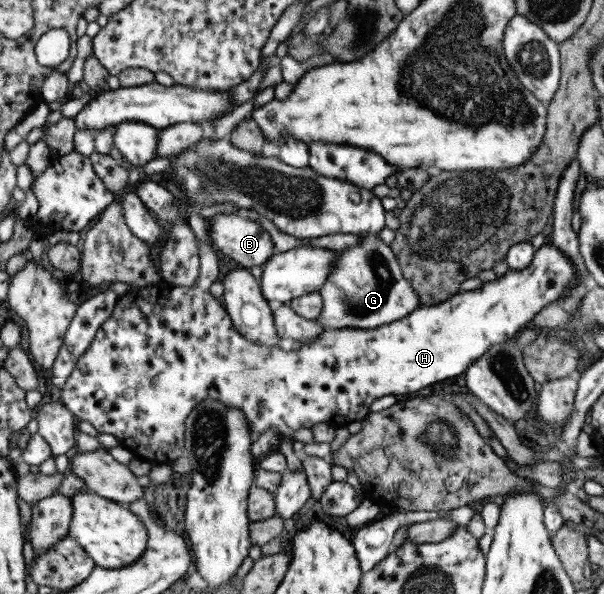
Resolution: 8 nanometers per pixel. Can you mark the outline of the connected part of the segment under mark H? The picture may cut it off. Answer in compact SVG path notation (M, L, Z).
M191 211L188 215L187 222L192 230L192 234L197 238L199 244L199 258L200 258L200 275L198 279L194 281L194 286L174 285L168 284L164 281L154 284L152 287L144 286L144 288L138 288L130 290L125 295L119 297L114 310L110 315L110 318L104 321L92 340L92 344L86 348L86 352L80 356L80 360L76 362L74 370L70 373L66 383L61 388L63 404L68 410L72 411L76 420L82 421L87 420L94 426L99 432L104 434L113 434L123 447L133 454L134 458L139 457L144 462L150 463L152 466L159 468L168 469L178 458L184 457L185 446L184 446L184 422L186 422L186 416L192 412L192 408L198 406L198 402L204 402L205 400L218 400L222 404L226 404L228 408L238 408L240 412L244 412L244 418L250 426L253 438L256 439L260 434L268 432L270 428L274 428L281 438L294 439L294 432L302 430L302 428L312 428L316 424L327 423L334 429L339 429L342 426L347 426L350 422L362 421L368 413L371 412L370 406L374 400L382 398L382 396L388 396L392 394L410 394L411 392L418 392L430 384L437 382L446 381L453 377L462 376L466 369L472 365L473 361L484 355L486 351L492 345L504 342L505 340L513 340L514 336L522 330L524 330L529 322L531 322L546 306L554 300L560 300L566 287L576 287L576 268L572 264L572 260L568 256L555 248L553 244L546 244L535 252L534 258L532 258L532 264L524 270L514 270L510 268L507 272L492 280L492 282L483 282L482 288L478 290L470 290L468 292L462 290L454 296L450 296L446 302L436 304L434 306L424 306L416 308L412 313L407 314L406 317L396 320L390 324L384 324L382 326L365 329L365 328L343 328L343 329L326 329L322 331L316 339L303 343L299 350L284 350L279 345L262 345L262 343L256 343L256 341L248 340L245 336L242 336L238 329L234 328L232 319L226 311L224 304L221 299L214 297L210 293L210 286L213 282L218 280L220 276L220 266L218 264L218 257L216 255L216 248L211 244L210 240L210 218L200 216L198 212Z

